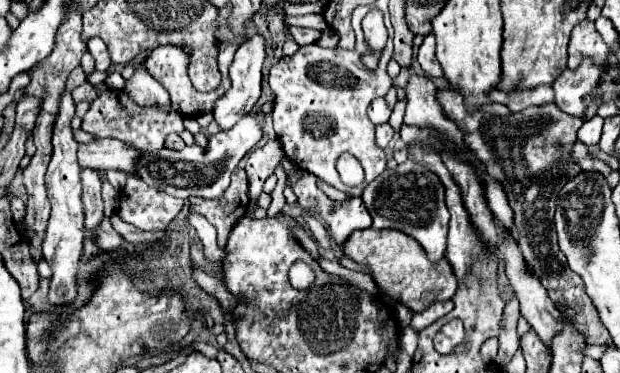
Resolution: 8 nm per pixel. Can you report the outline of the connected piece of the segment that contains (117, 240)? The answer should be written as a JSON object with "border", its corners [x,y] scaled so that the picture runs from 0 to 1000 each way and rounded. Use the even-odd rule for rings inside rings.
{"border":[[[169,584],[166,606],[160,611],[160,627],[153,627],[153,638],[160,638],[160,660],[173,676],[185,676],[185,670],[195,670],[202,665],[202,643],[192,622],[185,622],[185,611],[179,606],[176,584]]]}

